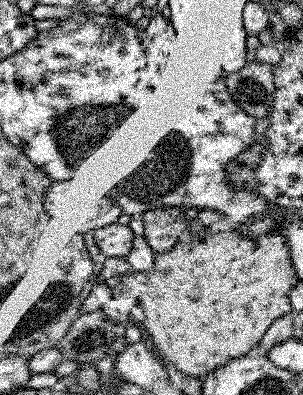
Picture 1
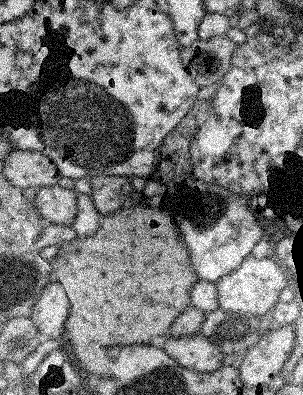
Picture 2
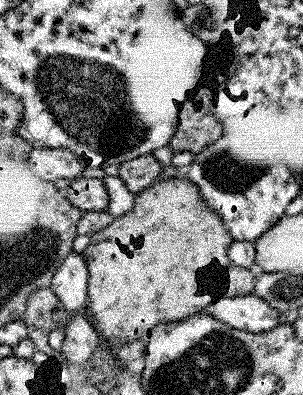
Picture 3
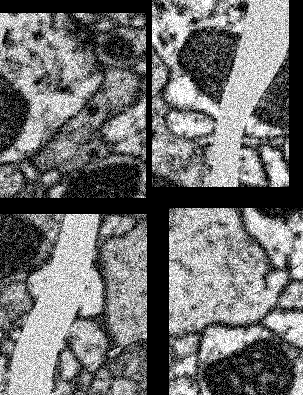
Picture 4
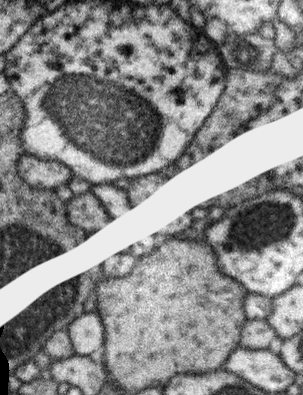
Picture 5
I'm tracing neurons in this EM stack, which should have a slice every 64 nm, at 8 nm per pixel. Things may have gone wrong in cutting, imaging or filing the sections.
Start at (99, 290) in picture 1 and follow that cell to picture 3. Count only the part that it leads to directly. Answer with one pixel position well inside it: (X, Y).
(71, 285)

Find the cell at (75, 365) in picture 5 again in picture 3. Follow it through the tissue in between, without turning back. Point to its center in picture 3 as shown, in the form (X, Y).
(80, 340)

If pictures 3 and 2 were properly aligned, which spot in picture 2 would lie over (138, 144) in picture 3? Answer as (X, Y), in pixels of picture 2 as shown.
(113, 162)

